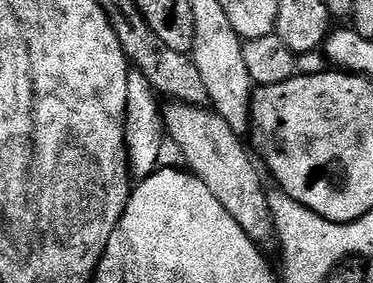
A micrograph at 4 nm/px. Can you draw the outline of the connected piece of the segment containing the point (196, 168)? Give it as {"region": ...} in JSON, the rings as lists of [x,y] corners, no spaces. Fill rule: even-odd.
{"region":[[[169,102],[163,108],[167,138],[178,141],[187,170],[218,197],[218,205],[238,221],[238,225],[257,244],[264,245],[274,235],[272,210],[268,200],[269,188],[264,188],[265,176],[257,160],[250,159],[241,136],[226,121],[207,106],[194,107],[189,103]],[[256,163],[257,167],[256,168]],[[260,171],[261,175],[260,176]]]}

